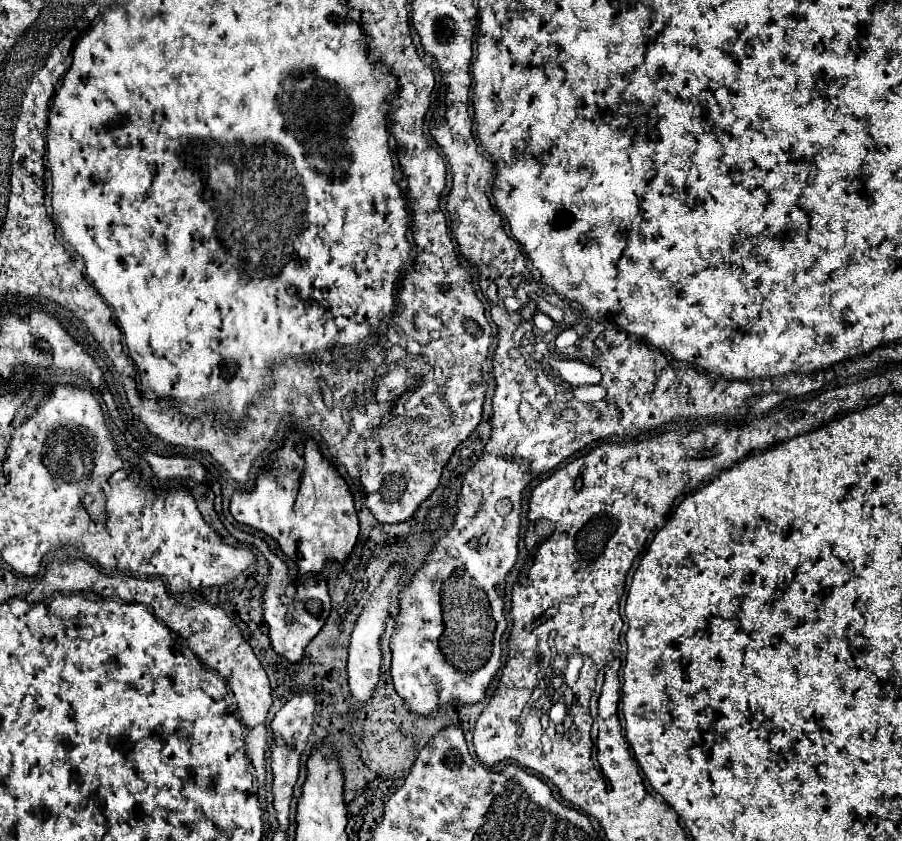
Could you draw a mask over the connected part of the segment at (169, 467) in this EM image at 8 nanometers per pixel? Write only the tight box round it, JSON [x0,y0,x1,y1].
[145,452,206,482]

